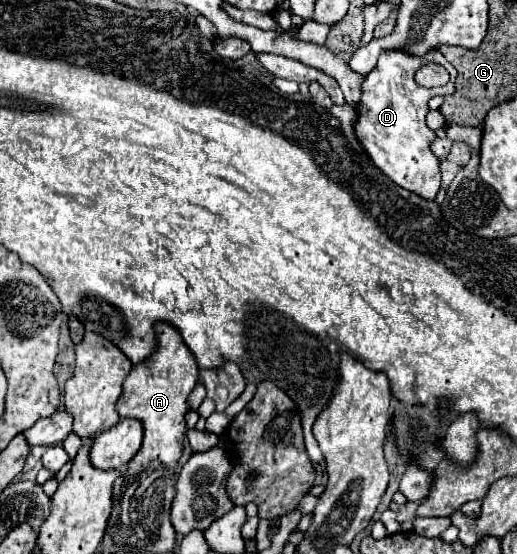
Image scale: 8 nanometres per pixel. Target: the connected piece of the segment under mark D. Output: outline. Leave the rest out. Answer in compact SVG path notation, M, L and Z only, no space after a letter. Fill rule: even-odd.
M385 50L375 66L375 70L365 78L363 82L363 98L359 102L357 114L359 120L355 124L355 132L373 160L373 164L387 174L397 186L415 192L417 196L425 200L435 200L439 186L441 186L441 172L439 172L439 160L431 152L431 142L437 138L435 132L425 124L425 116L429 112L429 98L433 96L447 96L455 90L455 78L457 70L437 52L419 58L405 54L401 50ZM437 62L445 66L449 72L449 82L439 88L425 88L415 82L415 72L427 64Z

